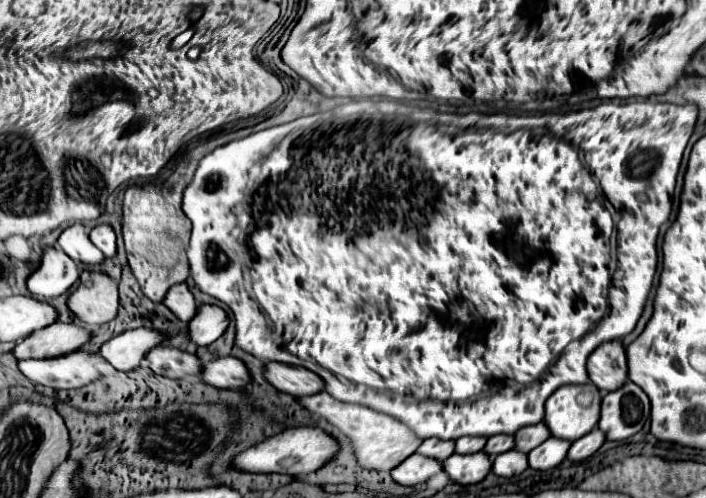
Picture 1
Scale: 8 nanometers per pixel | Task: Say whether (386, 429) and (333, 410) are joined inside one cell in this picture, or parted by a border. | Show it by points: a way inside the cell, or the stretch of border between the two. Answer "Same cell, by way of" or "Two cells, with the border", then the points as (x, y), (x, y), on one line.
Same cell, by way of (360, 424)

